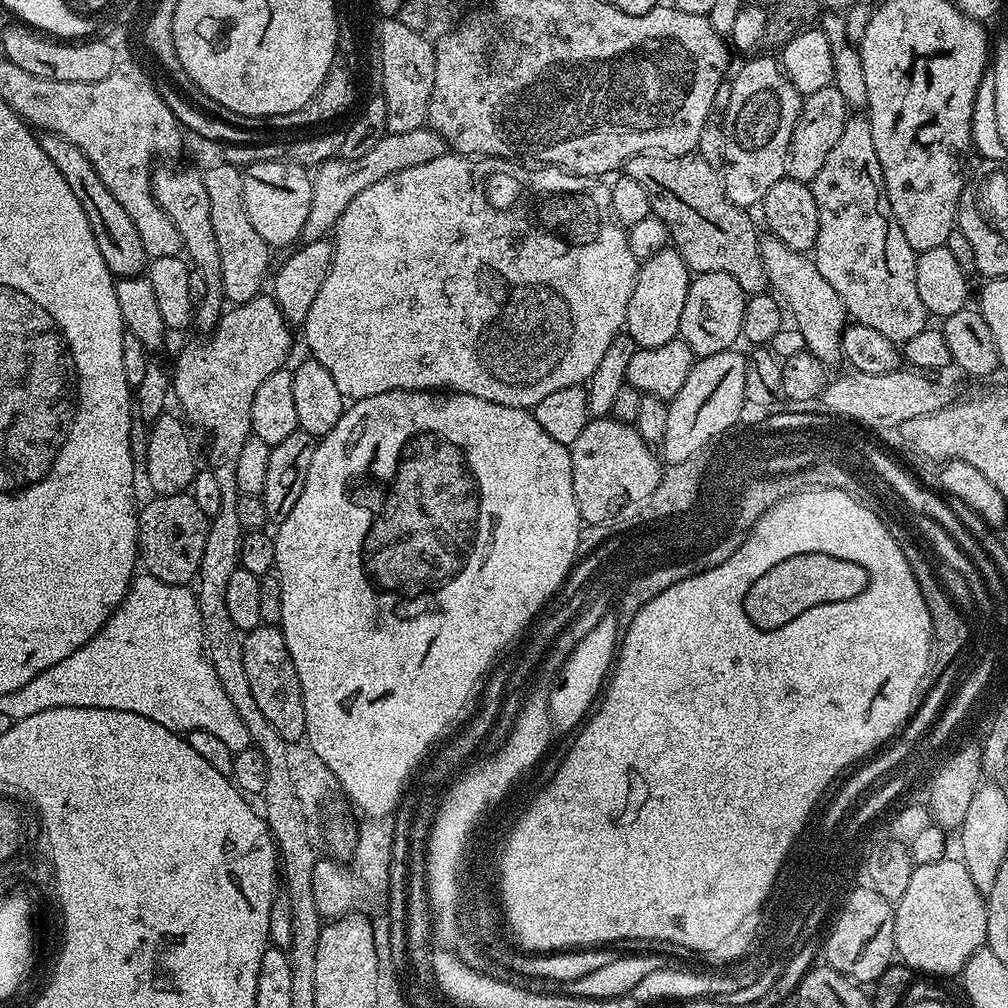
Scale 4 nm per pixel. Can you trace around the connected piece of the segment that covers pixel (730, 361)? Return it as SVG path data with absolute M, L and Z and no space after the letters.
M736 351L699 357L692 365L690 378L686 378L682 390L678 390L676 397L668 404L666 434L662 441L662 456L668 464L692 459L696 451L707 449L715 436L716 440L737 427L736 419L740 411L746 408L744 391L748 356Z

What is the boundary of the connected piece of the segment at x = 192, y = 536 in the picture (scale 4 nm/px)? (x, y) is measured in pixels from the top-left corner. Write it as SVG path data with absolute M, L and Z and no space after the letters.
M188 492L156 496L139 509L138 515L138 560L143 571L162 582L191 585L200 575L210 517L202 514L198 502Z

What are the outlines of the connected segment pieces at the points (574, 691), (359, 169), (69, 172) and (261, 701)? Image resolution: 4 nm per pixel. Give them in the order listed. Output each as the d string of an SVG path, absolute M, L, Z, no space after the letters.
M614 612L604 616L586 638L580 640L561 670L549 699L549 711L557 731L573 731L579 727L597 701L611 671L620 642L621 628L617 616L619 615Z
M431 126L418 130L409 130L403 134L388 132L374 146L374 150L362 154L362 158L346 160L337 158L328 160L315 169L312 176L312 197L310 198L310 214L306 214L306 226L303 239L323 240L335 229L338 218L342 218L342 210L366 190L366 186L374 186L374 182L382 182L382 178L390 178L390 174L398 174L398 170L410 170L410 166L422 166L422 162L434 162L434 158L449 155L448 144L442 134L435 132Z
M44 134L40 136L40 145L46 154L50 154L50 162L58 166L62 178L70 185L70 190L78 198L82 205L82 211L86 213L86 222L90 222L90 230L94 230L94 242L98 242L98 250L102 250L102 258L106 266L112 271L113 277L139 276L147 269L150 257L142 246L142 238L138 229L134 227L134 221L126 210L118 203L118 198L106 190L106 182L98 178L94 166L90 166L90 158L74 146L74 142L66 142L66 138Z
M261 626L244 636L242 662L246 662L246 678L250 678L250 690L258 702L258 710L270 721L270 726L289 742L303 741L306 730L306 710L298 674L286 650L286 638L279 627Z

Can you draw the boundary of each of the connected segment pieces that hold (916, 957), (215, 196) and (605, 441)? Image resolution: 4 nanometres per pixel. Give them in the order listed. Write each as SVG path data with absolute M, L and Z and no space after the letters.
M945 858L938 862L915 865L910 874L910 883L906 885L906 894L902 894L902 898L895 901L894 907L896 909L895 955L917 973L959 973L963 969L964 963L978 949L985 947L988 938L986 934L988 906L985 897L981 896L978 886L974 886L974 878L970 878L966 866L959 859Z
M209 163L209 168L203 169L204 185L206 194L210 198L210 222L214 222L214 238L218 238L218 254L222 258L222 290L224 291L225 301L239 306L248 300L261 295L264 284L263 276L268 272L268 252L270 246L254 230L250 222L250 214L246 214L246 206L242 198L242 178L244 177L241 169L235 168L233 164Z
M611 418L589 419L586 430L578 434L570 451L574 498L578 502L580 519L585 525L598 526L601 516L621 504L621 499L637 500L658 492L662 479L661 457L652 453L655 451L631 424Z

